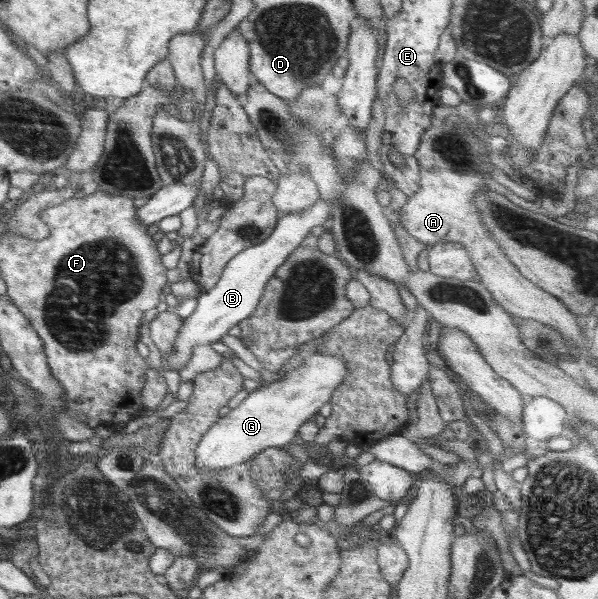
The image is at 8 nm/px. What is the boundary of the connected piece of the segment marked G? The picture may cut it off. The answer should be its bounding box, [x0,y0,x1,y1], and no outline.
[196,353,346,470]

